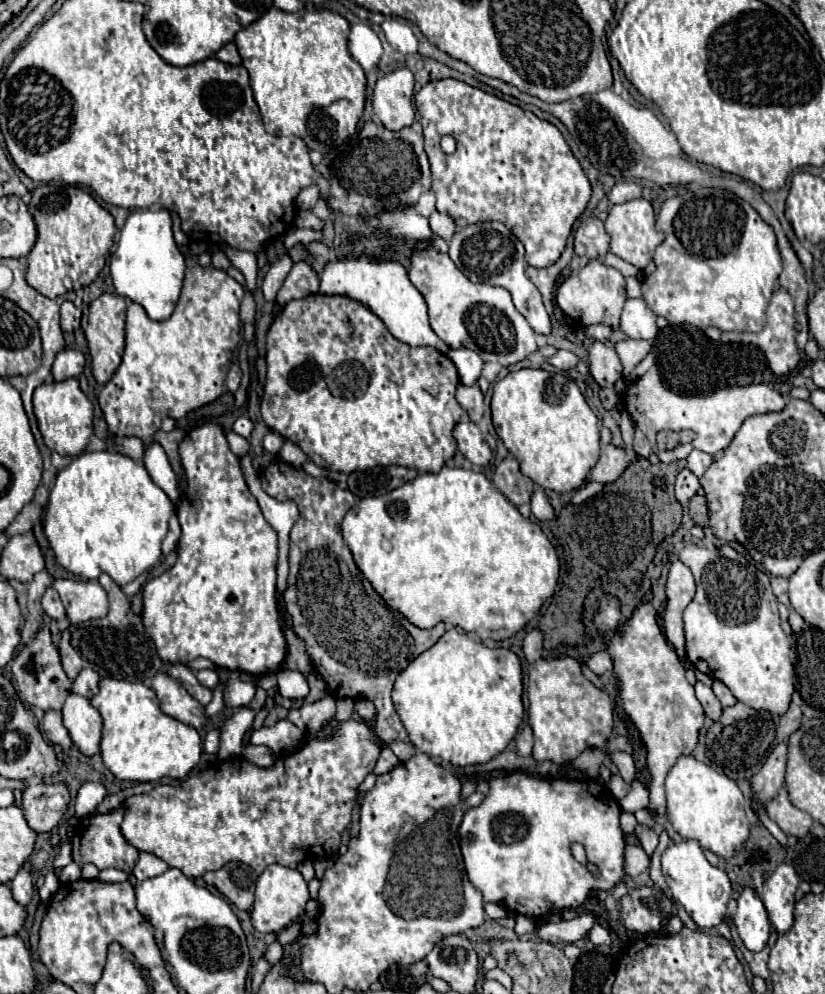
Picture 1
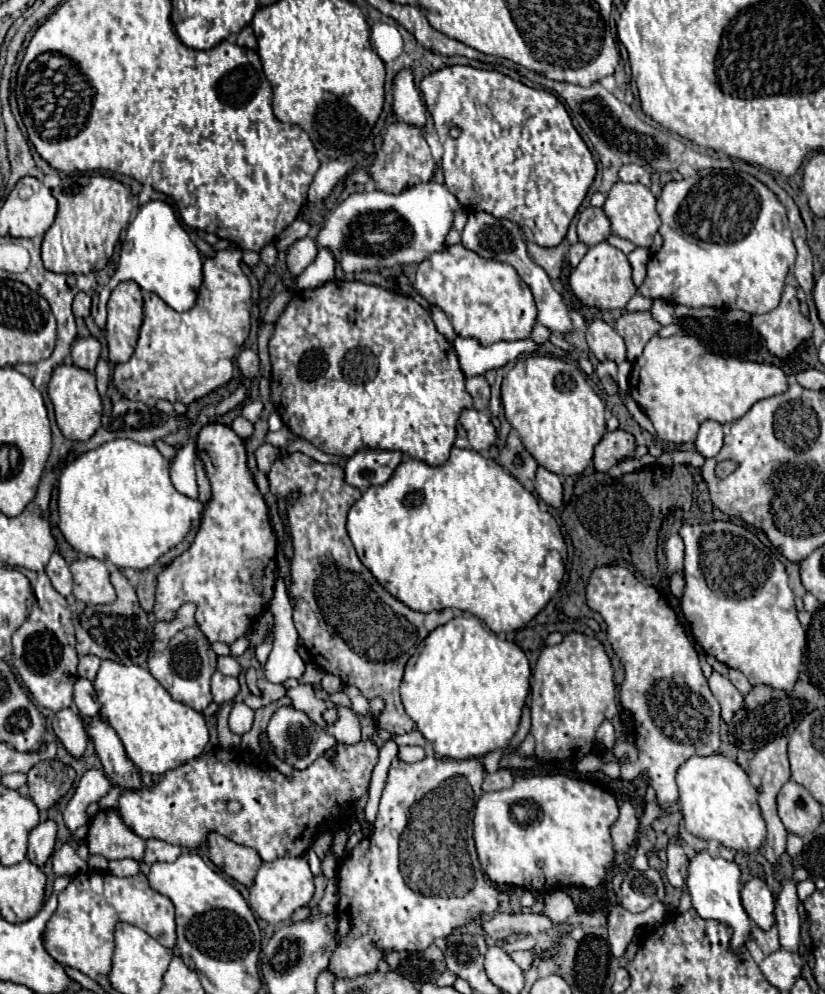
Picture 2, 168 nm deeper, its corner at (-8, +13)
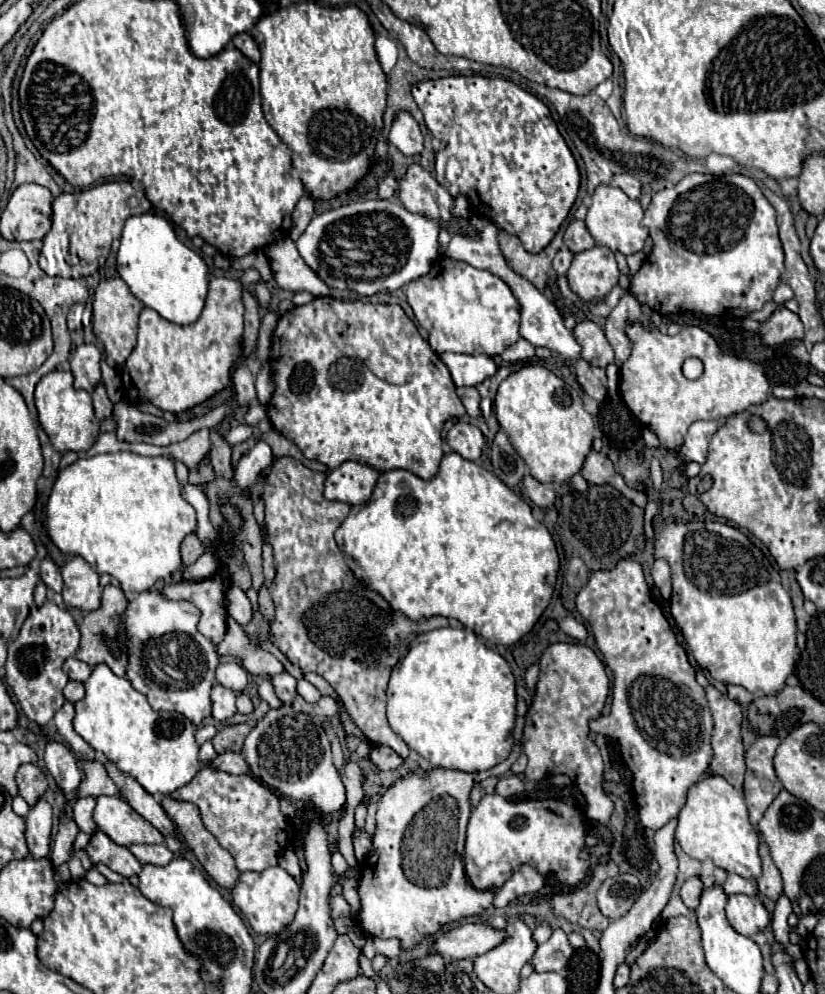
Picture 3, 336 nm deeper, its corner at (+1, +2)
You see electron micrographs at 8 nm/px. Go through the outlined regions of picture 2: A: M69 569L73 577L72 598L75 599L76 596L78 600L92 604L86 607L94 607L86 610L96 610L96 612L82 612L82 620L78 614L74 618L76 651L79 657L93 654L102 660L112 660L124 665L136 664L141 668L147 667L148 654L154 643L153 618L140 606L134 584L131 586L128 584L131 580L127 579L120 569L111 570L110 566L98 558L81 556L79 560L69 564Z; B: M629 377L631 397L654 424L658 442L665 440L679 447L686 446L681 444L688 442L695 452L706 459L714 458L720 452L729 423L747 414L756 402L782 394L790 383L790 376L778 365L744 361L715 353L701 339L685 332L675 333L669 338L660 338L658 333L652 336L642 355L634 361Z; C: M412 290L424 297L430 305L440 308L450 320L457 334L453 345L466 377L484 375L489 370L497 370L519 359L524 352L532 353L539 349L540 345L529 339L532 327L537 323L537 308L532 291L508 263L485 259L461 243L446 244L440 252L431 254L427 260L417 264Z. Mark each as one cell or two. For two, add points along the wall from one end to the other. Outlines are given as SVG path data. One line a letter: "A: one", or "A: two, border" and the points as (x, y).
A: two, border (110, 569), (108, 577), (114, 587), (116, 597), (110, 603), (93, 606)
B: two, border (726, 426), (713, 419), (704, 419), (699, 424), (697, 434), (691, 445)
C: two, border (457, 336), (475, 338), (482, 345), (488, 345), (501, 340), (528, 339)

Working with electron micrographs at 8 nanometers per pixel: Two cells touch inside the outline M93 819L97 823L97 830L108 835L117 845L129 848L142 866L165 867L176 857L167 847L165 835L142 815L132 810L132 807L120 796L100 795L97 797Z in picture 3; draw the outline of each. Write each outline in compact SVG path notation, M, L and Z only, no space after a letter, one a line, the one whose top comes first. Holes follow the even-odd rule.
M120 796L97 797L93 819L97 830L108 835L117 845L129 848L136 844L166 844L165 835L132 810Z
M136 844L131 845L129 851L135 855L135 858L137 858L137 861L139 861L142 866L156 865L156 867L165 867L176 857L166 844Z

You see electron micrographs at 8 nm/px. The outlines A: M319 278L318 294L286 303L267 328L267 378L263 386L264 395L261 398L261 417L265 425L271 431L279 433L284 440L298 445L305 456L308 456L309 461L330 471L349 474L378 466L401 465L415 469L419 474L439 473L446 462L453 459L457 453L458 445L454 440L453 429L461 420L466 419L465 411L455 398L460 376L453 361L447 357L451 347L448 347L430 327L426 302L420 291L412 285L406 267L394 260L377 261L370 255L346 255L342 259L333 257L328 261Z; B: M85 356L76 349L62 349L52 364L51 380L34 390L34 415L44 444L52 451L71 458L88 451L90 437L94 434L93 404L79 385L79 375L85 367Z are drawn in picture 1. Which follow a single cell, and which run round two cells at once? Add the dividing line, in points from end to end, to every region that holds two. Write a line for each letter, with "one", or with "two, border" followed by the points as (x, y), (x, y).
A: two, border (319, 293), (339, 294), (358, 300), (396, 338), (411, 346), (432, 346), (446, 354)
B: two, border (77, 379), (70, 377), (59, 381), (51, 380)

